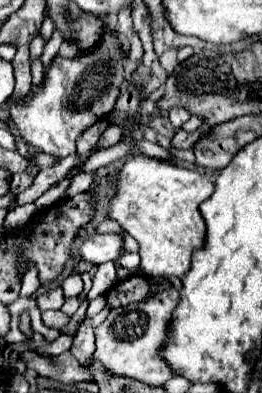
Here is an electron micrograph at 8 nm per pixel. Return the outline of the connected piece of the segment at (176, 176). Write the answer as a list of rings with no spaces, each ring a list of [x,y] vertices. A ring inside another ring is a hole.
[[[145,154],[129,156],[117,174],[117,192],[109,200],[109,218],[131,234],[139,244],[145,276],[183,276],[191,268],[191,252],[203,244],[205,224],[199,204],[213,192],[209,176],[187,170]]]

